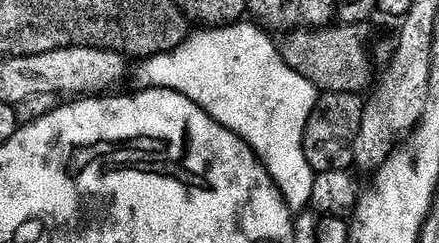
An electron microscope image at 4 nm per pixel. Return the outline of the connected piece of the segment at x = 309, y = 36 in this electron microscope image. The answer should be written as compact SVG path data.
M343 24L340 30L324 28L299 32L294 35L295 42L282 43L283 59L301 76L314 81L320 91L326 93L349 93L362 95L371 80L371 50L367 41L371 38L370 25Z

